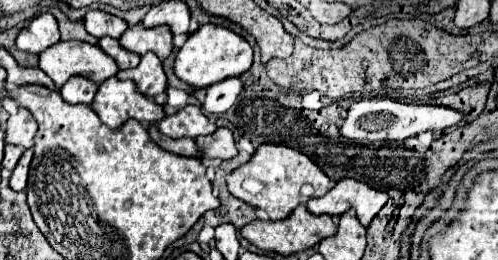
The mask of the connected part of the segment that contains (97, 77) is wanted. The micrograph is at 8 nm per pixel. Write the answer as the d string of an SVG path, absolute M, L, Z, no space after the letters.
M59 42L39 54L39 68L61 88L71 76L87 76L95 84L119 72L113 58L87 42Z

